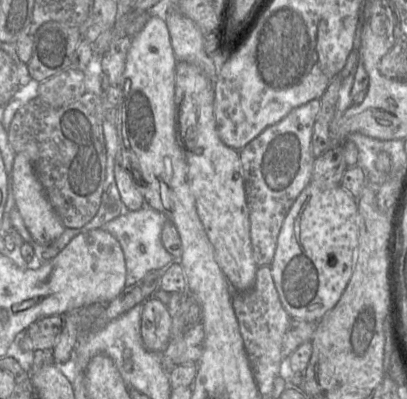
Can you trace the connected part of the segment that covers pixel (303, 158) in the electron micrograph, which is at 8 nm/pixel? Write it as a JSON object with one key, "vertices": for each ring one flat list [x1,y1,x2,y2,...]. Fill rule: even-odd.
{"vertices":[[314,99,293,109,239,151,249,209,251,244,258,267,271,265,283,221,296,198,312,180,315,158,311,140,320,108,320,99]]}

